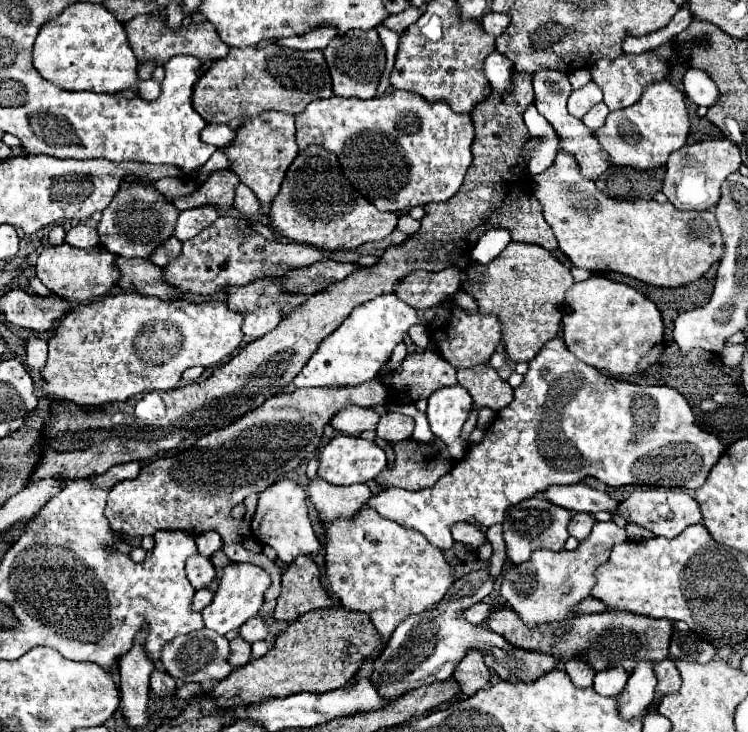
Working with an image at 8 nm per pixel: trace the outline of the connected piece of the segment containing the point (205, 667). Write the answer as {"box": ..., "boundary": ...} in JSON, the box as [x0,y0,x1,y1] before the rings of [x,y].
{"box":[162,629,232,683],"boundary":[[[198,629],[188,635],[178,635],[168,641],[162,649],[162,665],[164,669],[184,683],[208,683],[208,681],[222,681],[230,675],[232,667],[228,663],[228,641],[222,635],[214,635],[210,629]]]}

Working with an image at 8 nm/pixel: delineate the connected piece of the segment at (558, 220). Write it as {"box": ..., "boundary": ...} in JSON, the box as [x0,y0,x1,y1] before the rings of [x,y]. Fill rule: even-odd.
{"box":[532,151,722,287],"boundary":[[[558,151],[552,165],[532,177],[532,195],[540,201],[544,219],[552,227],[560,251],[566,253],[576,267],[588,271],[614,271],[656,287],[680,287],[700,279],[722,255],[722,235],[712,211],[680,211],[672,203],[660,205],[654,199],[612,199],[602,193],[592,179],[580,173],[570,153]]]}

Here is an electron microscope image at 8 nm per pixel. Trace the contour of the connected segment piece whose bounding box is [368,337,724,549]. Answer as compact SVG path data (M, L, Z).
M556 337L548 341L540 353L530 361L530 371L524 383L514 389L514 401L496 413L494 423L486 429L486 437L476 447L468 449L466 457L454 465L450 473L434 483L432 489L406 491L384 489L368 499L368 507L382 517L412 527L422 533L432 545L450 549L454 543L450 535L452 523L476 519L490 527L504 521L504 511L548 485L570 485L586 477L594 477L608 487L624 485L660 485L660 487L686 487L698 489L704 485L706 475L718 463L724 447L716 435L706 433L694 421L694 411L688 401L670 387L644 387L630 381L620 381L604 375L600 369L590 367L576 359L566 343Z

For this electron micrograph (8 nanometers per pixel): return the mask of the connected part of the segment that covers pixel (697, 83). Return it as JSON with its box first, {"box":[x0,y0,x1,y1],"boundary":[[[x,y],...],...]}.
{"box":[684,69,718,107],"boundary":[[[688,69],[684,75],[684,91],[696,105],[712,107],[718,103],[718,87],[712,77],[702,69]]]}

